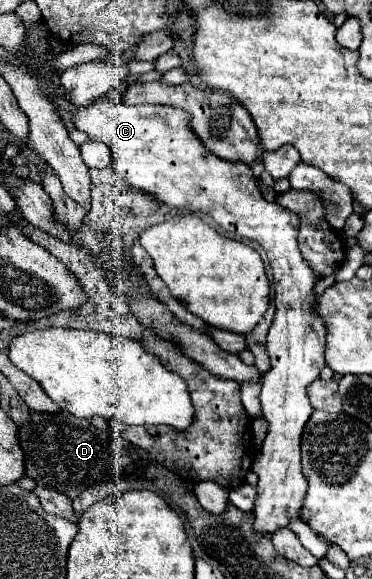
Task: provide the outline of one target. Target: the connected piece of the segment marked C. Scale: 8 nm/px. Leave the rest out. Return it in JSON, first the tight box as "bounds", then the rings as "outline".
{"bounds":[73,98,327,534],"outline":[[[97,98],[93,104],[75,110],[73,120],[77,130],[87,132],[91,140],[103,142],[111,148],[115,172],[133,188],[151,192],[159,198],[159,202],[177,210],[205,216],[211,214],[211,220],[223,230],[233,230],[239,238],[253,240],[265,250],[273,272],[277,310],[267,334],[271,368],[261,380],[261,406],[269,430],[253,464],[253,472],[259,476],[253,526],[259,534],[273,534],[277,528],[285,528],[291,518],[299,518],[307,490],[305,476],[301,474],[299,452],[303,428],[313,414],[307,388],[327,366],[327,326],[315,310],[317,300],[311,292],[319,278],[313,270],[309,270],[311,266],[297,246],[297,214],[275,202],[267,202],[249,166],[239,162],[231,164],[209,154],[189,128],[189,114],[183,110],[127,106],[111,98]]]}

